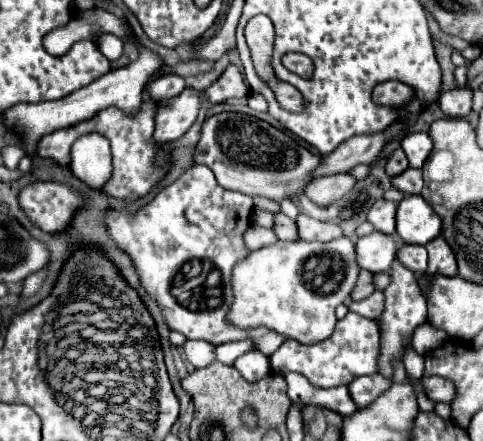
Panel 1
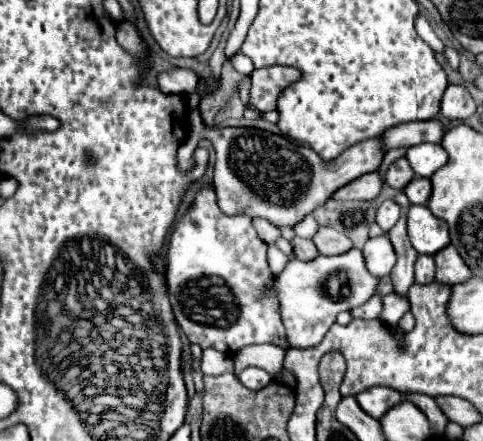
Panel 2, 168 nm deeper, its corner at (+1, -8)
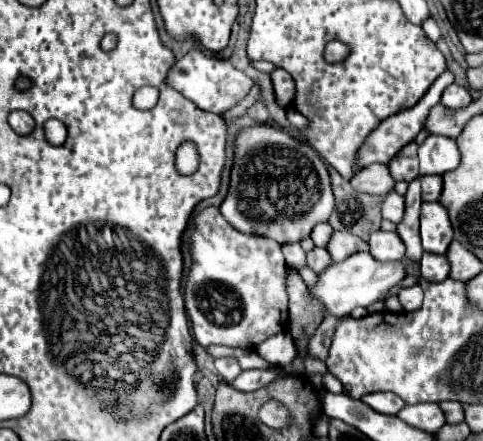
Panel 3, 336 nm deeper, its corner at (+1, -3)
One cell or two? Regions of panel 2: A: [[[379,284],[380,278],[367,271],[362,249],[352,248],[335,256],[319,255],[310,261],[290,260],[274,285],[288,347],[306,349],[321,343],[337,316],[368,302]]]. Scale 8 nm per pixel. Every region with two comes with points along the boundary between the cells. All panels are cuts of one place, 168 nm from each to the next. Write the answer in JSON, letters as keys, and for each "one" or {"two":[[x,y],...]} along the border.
{"A":"one"}

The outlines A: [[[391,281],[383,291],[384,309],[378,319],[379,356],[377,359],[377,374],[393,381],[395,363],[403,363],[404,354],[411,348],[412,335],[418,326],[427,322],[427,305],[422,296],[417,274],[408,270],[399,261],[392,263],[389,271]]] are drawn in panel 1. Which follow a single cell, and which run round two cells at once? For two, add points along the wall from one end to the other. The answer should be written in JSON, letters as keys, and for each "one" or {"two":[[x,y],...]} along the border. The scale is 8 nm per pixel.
{"A":"one"}

